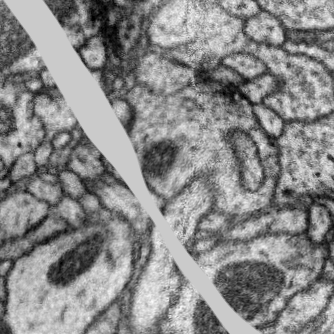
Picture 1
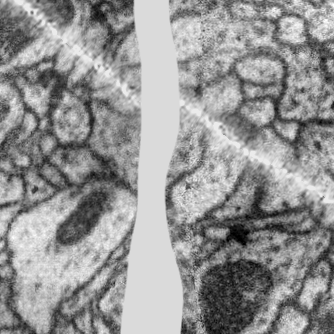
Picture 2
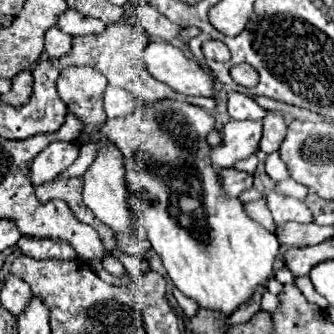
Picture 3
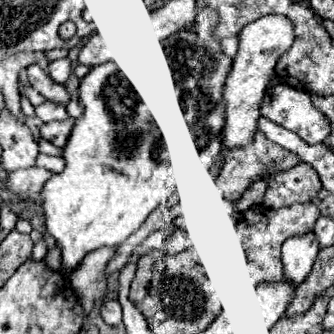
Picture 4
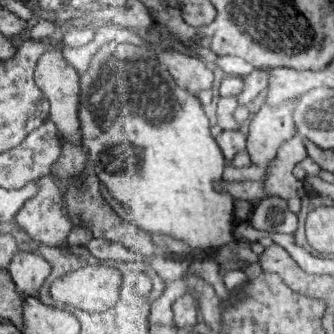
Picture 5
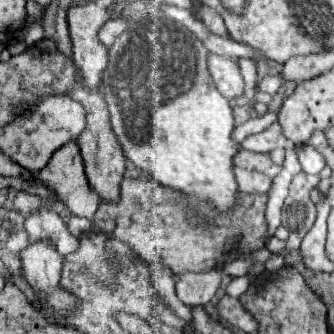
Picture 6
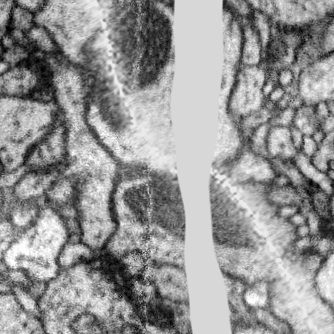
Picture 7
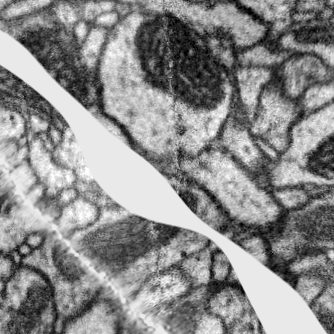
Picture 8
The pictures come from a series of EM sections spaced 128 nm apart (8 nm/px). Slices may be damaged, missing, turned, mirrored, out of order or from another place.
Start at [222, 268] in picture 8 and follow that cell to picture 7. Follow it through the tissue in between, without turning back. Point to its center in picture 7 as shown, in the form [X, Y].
[92, 166]

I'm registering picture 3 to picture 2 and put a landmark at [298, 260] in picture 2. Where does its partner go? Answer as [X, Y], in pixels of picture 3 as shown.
[37, 295]

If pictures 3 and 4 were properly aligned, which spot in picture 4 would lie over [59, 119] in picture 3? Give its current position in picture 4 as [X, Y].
[285, 71]

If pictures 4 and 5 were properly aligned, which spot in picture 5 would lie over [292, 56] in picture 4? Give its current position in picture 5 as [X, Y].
[34, 98]

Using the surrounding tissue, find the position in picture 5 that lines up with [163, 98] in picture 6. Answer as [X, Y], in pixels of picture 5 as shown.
[132, 111]

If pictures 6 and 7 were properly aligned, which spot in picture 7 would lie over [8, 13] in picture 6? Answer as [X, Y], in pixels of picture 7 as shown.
[0, 21]

